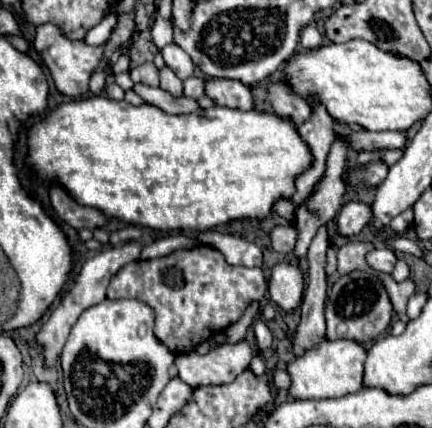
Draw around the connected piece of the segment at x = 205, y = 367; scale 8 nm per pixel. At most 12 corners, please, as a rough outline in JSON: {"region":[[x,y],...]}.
{"region":[[253,343],[175,357],[191,387],[231,383],[253,359]]}

